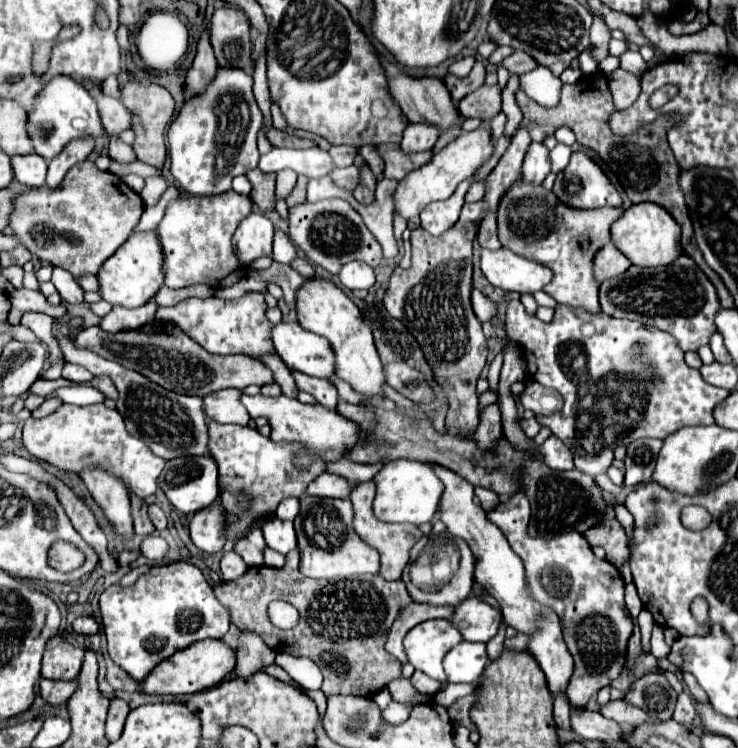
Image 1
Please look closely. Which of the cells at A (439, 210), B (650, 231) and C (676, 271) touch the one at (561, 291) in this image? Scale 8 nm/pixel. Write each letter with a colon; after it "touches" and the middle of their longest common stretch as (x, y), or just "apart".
A: apart
B: touches (611, 225)
C: touches (598, 298)

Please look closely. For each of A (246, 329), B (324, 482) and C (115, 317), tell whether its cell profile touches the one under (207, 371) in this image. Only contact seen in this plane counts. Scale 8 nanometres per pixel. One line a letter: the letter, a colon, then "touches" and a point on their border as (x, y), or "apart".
A: touches (202, 346)
B: apart
C: touches (118, 331)

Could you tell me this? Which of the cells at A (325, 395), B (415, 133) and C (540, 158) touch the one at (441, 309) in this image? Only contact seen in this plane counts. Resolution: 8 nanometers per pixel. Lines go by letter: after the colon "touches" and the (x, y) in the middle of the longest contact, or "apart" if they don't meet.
A: apart
B: apart
C: touches (523, 158)

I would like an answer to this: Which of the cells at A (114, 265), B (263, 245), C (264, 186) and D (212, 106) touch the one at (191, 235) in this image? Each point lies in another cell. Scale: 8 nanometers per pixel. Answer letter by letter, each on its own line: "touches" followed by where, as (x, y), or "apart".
A: touches (162, 255)
B: touches (232, 241)
C: touches (251, 200)
D: touches (211, 195)

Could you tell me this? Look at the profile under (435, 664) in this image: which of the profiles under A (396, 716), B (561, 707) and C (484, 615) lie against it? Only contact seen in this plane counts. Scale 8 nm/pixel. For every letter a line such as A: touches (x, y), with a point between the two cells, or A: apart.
A: apart
B: apart
C: touches (456, 628)

